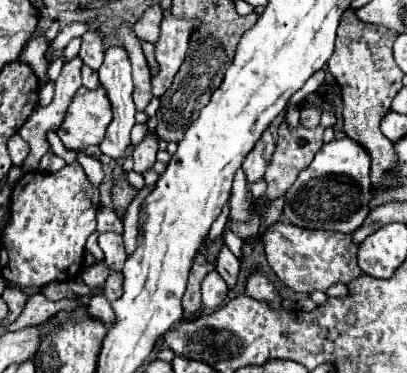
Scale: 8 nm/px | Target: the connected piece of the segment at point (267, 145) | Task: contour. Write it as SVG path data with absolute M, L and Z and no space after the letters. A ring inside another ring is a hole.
M266 131L258 139L258 145L254 145L254 149L246 155L246 161L242 163L242 169L246 171L246 177L250 183L262 179L272 153L274 153L274 137L270 135L270 131Z

